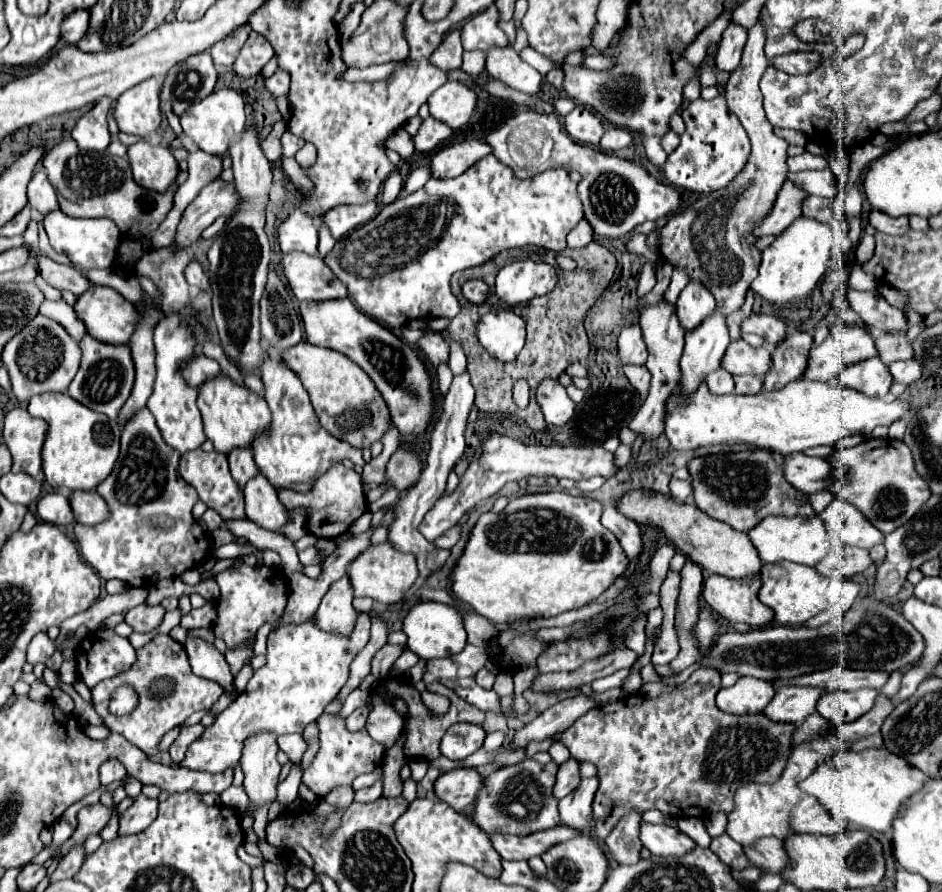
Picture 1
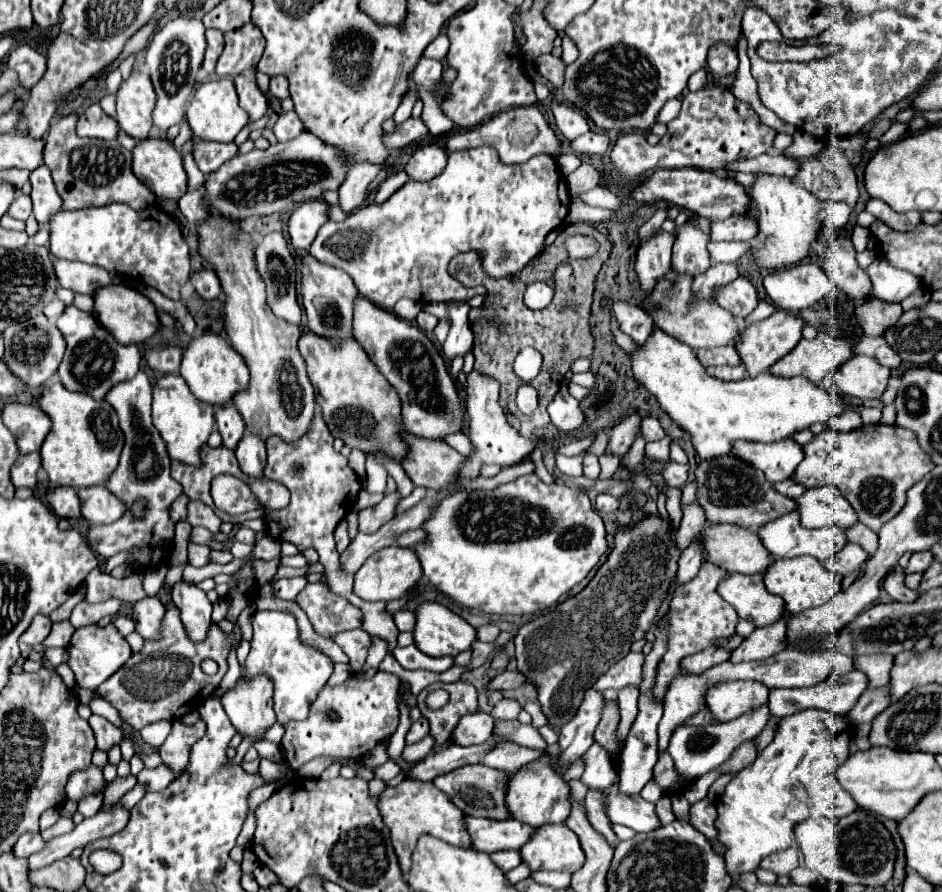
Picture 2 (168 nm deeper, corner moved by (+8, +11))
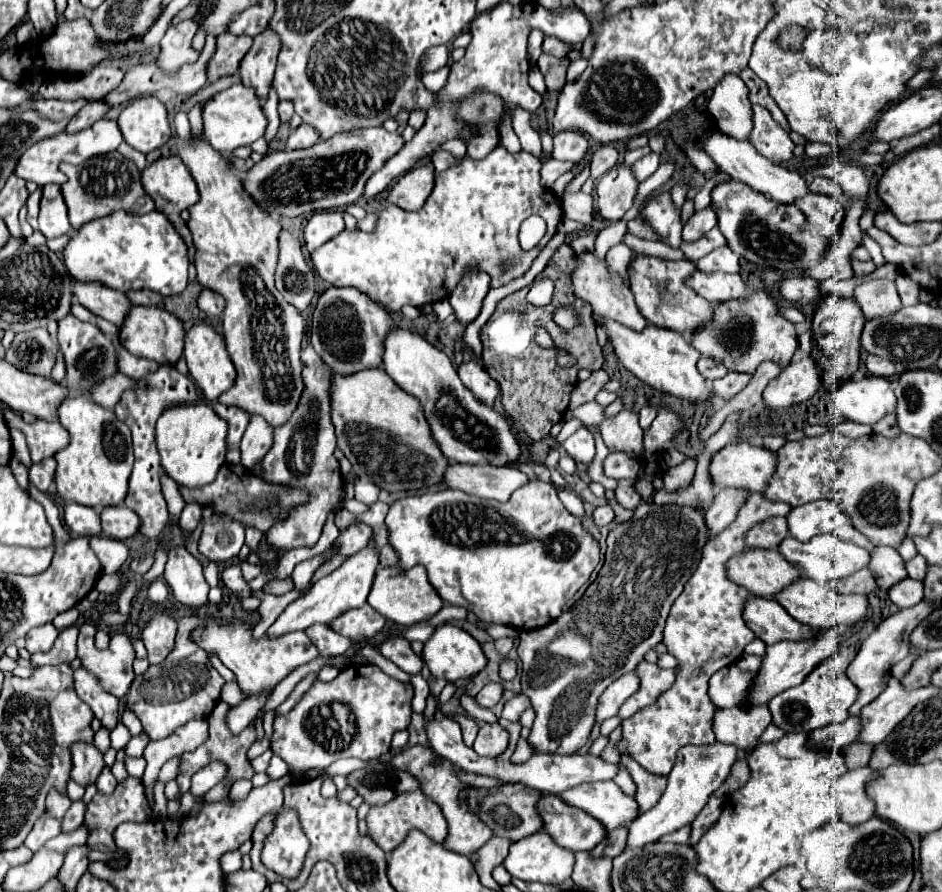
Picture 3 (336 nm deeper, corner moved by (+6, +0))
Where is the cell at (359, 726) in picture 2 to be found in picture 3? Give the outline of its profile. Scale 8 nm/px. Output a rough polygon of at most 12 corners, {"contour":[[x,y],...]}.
{"contour":[[352,663],[276,715],[290,771],[376,759],[410,725],[410,685]]}

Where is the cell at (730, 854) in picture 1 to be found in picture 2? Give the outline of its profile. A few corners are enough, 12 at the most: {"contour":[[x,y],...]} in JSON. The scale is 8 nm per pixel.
{"contour":[[708,798],[690,806],[690,824],[716,838],[716,806]]}

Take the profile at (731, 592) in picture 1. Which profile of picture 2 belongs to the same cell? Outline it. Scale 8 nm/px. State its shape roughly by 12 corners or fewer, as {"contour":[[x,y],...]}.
{"contour":[[728,574],[718,594],[754,626],[774,624],[784,600],[762,574]]}

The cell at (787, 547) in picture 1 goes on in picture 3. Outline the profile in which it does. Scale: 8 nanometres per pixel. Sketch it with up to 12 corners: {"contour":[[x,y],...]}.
{"contour":[[824,533],[778,551],[816,583],[864,569],[866,549]]}

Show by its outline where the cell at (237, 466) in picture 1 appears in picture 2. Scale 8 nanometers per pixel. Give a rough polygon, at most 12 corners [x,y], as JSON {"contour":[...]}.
{"contour":[[236,408],[216,412],[224,448],[236,450],[244,420]]}

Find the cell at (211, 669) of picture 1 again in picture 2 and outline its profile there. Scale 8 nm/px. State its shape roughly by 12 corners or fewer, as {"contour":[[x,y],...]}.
{"contour":[[178,582],[172,600],[192,642],[208,636],[212,604],[194,584]]}

